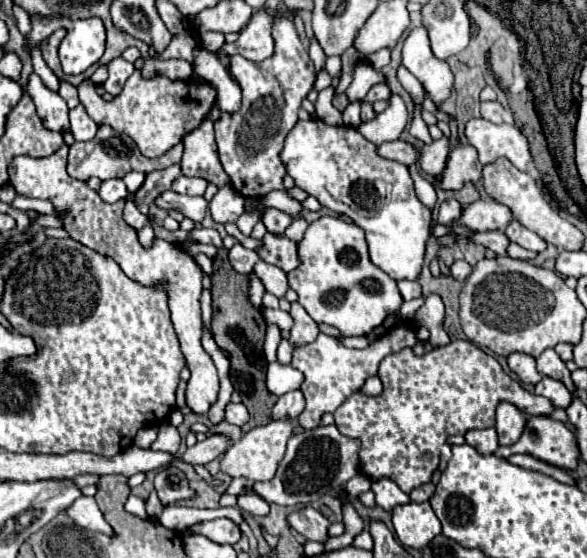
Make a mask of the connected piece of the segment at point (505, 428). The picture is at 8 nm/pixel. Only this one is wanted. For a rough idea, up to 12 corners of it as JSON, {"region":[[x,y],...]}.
{"region":[[511,403],[497,407],[499,445],[517,443],[527,415]]}

